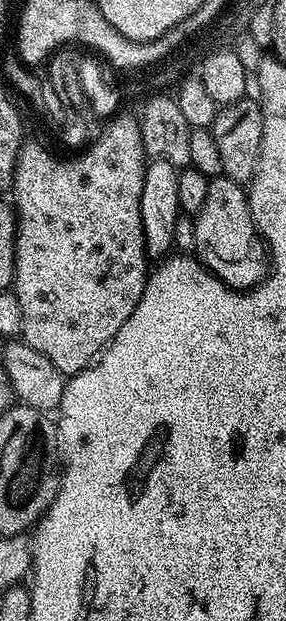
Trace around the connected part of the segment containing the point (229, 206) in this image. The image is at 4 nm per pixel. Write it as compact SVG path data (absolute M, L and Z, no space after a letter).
M225 176L212 177L206 192L205 207L194 214L196 245L194 256L204 267L224 281L232 291L255 288L264 280L269 269L269 250L255 227L247 189Z

